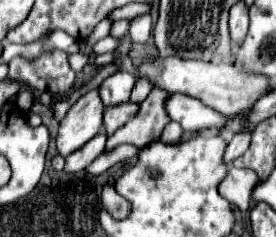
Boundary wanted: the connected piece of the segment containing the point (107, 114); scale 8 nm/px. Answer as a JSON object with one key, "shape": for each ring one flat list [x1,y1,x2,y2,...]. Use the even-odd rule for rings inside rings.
{"shape":[[132,102,108,106,104,110,104,132,106,132,106,136,110,136,116,128,124,126,124,122,128,122,128,118,132,118,132,114,136,114,136,104,132,104]]}

